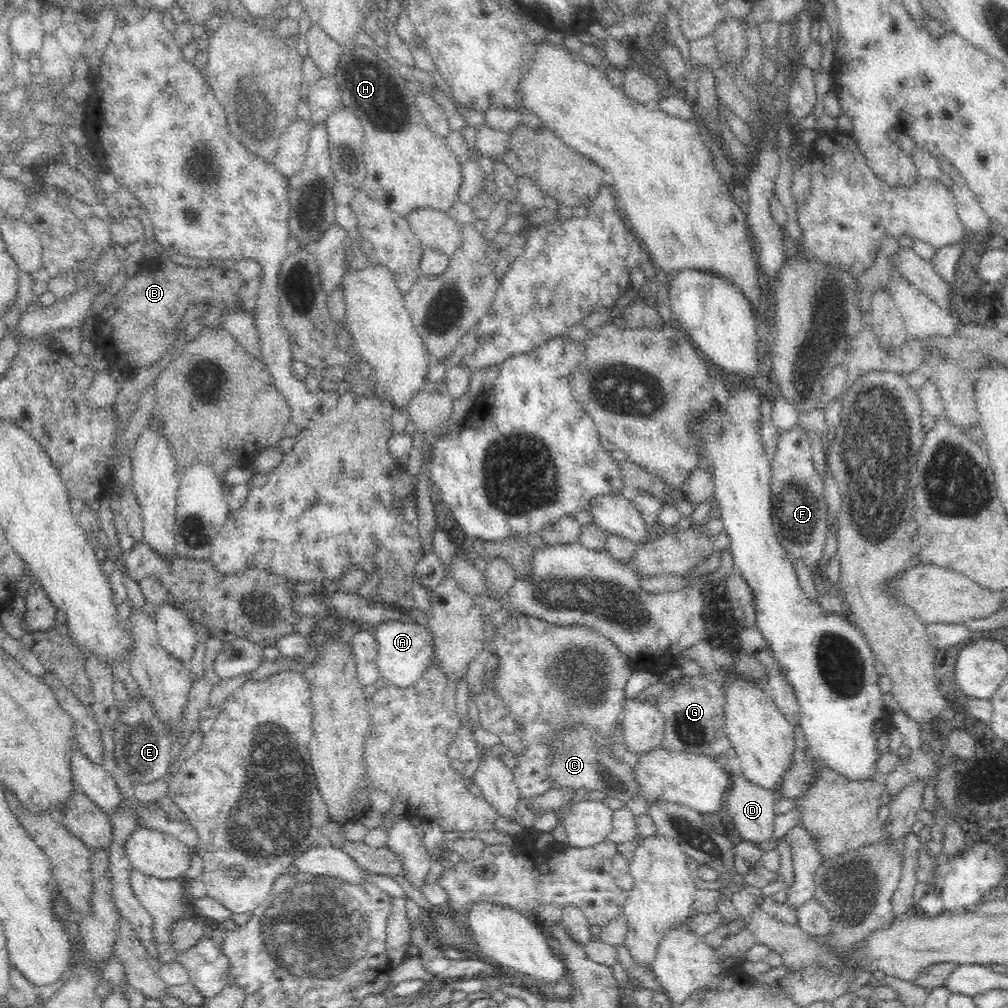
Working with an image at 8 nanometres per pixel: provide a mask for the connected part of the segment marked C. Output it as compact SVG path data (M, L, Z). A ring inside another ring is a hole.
M580 728L576 732L564 734L558 740L554 740L554 753L551 758L553 766L548 769L549 777L558 782L557 786L571 786L572 788L589 788L607 793L611 798L618 798L628 803L638 794L638 783L634 781L632 764L626 760L616 761L611 750L596 754L593 752L595 734L586 728Z

